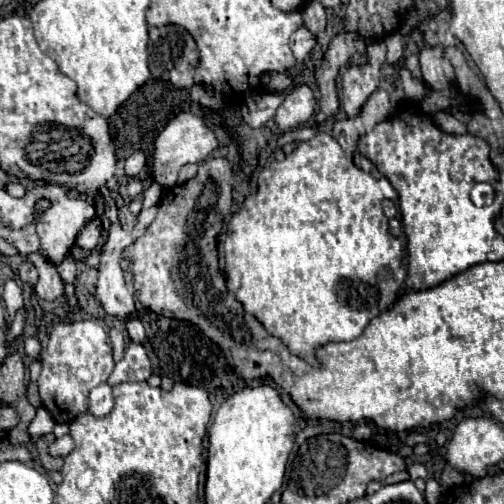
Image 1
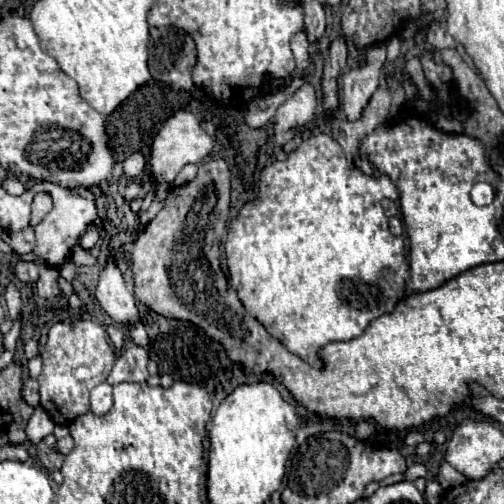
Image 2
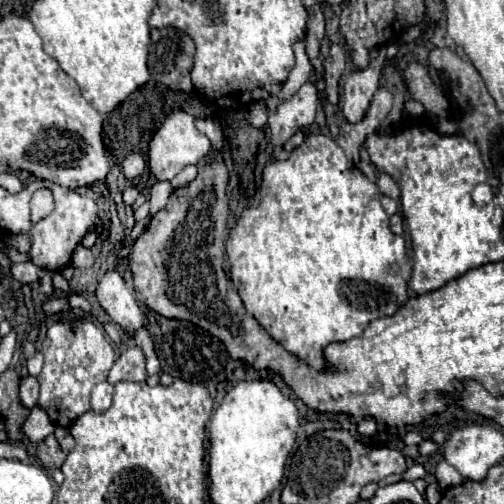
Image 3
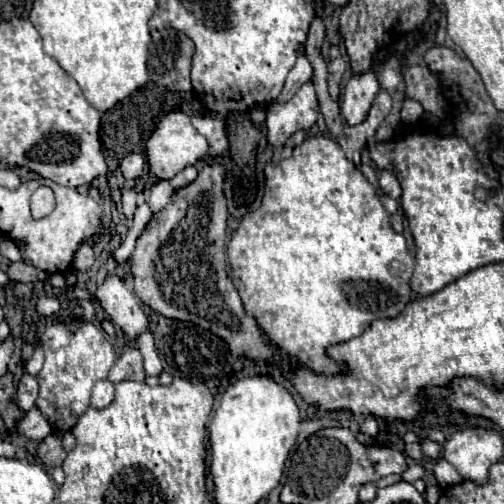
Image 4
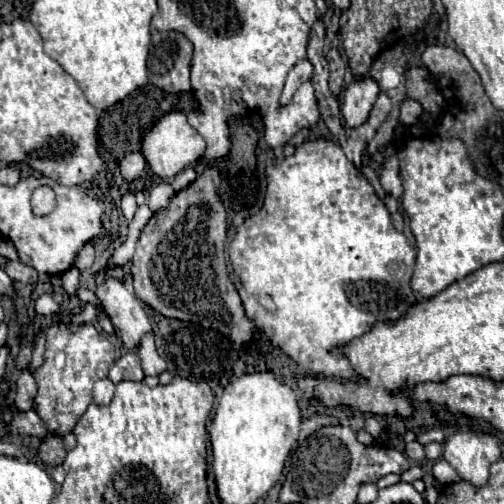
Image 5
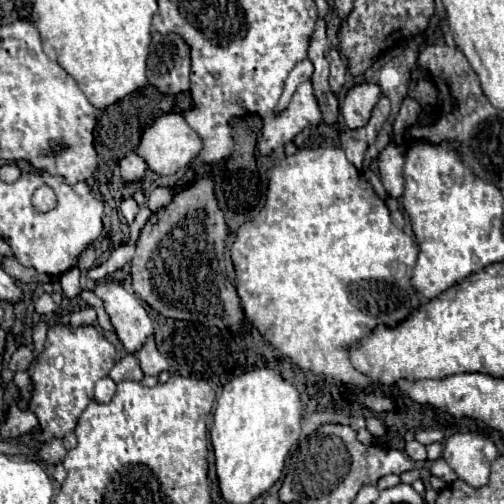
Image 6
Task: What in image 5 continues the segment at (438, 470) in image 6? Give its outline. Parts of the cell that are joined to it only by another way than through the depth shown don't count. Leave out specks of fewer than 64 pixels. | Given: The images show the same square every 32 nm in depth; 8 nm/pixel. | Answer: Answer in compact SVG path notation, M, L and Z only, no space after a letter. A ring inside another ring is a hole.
M444 458L436 460L432 472L434 472L434 478L436 478L440 484L454 484L454 482L460 482L458 472L456 472Z

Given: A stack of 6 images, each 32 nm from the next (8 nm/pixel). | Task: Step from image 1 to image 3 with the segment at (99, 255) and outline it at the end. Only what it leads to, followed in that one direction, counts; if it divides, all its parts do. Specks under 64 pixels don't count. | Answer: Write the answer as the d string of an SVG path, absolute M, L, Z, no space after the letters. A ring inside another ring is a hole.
M108 270L98 288L96 288L96 298L100 306L106 310L106 314L112 318L112 322L120 324L124 330L130 334L144 326L144 316L140 312L138 300L134 294L126 288L122 276L116 270Z

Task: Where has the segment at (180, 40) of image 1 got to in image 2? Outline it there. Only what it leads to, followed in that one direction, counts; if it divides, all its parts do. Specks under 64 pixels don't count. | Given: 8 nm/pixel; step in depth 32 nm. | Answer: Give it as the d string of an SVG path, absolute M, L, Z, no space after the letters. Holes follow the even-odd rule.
M176 26L150 28L150 58L152 76L172 88L192 90L192 70L196 64L196 44L192 36Z

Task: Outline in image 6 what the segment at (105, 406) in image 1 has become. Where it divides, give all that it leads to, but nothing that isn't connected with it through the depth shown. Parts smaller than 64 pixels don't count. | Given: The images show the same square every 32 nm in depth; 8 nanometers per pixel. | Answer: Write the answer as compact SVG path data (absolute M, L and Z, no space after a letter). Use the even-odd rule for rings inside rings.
M100 378L94 386L94 400L100 404L108 404L116 392L116 384L110 378Z

